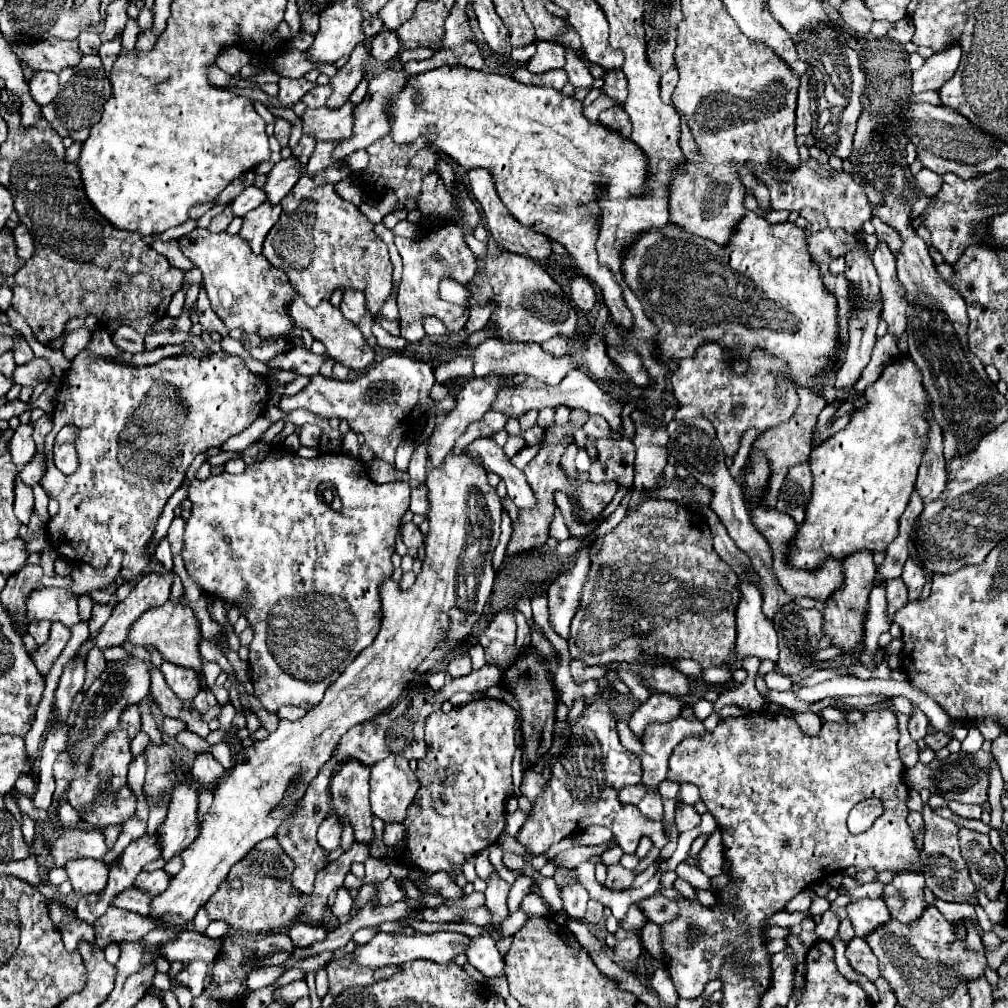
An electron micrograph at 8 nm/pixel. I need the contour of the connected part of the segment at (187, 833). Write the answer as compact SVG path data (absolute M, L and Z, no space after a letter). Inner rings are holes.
M180 784L172 792L168 818L158 828L158 846L162 858L168 862L180 856L198 836L198 792L190 786Z

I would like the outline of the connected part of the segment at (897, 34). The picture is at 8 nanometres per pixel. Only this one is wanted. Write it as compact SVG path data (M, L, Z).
M906 18L906 20L900 20L900 22L896 22L896 28L894 30L890 30L890 34L888 34L892 40L898 40L900 44L906 44L906 42L910 42L912 40L912 36L914 36L914 24Z

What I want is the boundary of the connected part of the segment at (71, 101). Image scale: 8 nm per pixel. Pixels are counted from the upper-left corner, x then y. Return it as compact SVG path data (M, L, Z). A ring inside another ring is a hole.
M78 66L64 68L60 72L60 92L50 104L42 106L42 114L60 136L86 140L90 136L92 126L100 120L102 108L110 96L112 96L112 84L104 72L94 72L94 70L86 72L80 70Z

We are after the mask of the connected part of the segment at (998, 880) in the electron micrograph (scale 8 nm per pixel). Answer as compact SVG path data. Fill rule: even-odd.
M960 828L958 832L962 856L970 868L970 878L978 890L988 898L998 898L1004 886L1004 858L992 848L988 834L980 834L970 828Z

